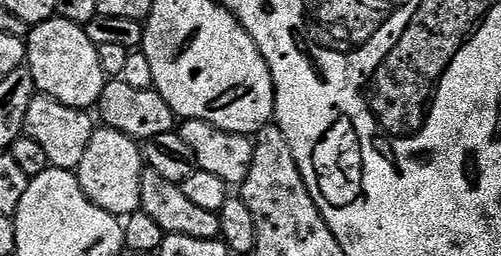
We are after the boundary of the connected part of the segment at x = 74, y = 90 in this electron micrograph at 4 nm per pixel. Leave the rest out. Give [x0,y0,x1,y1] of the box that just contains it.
[26,20,108,110]

